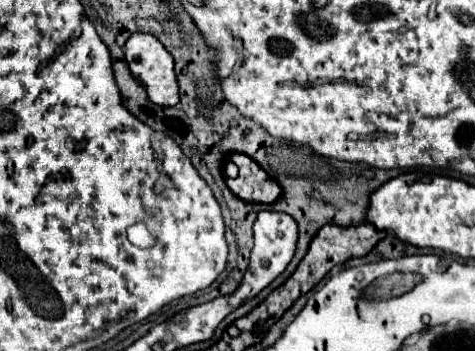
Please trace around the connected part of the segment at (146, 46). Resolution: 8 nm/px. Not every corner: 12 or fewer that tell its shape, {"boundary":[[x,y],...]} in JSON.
{"boundary":[[153,35],[125,43],[131,75],[149,101],[179,103],[173,57]]}

